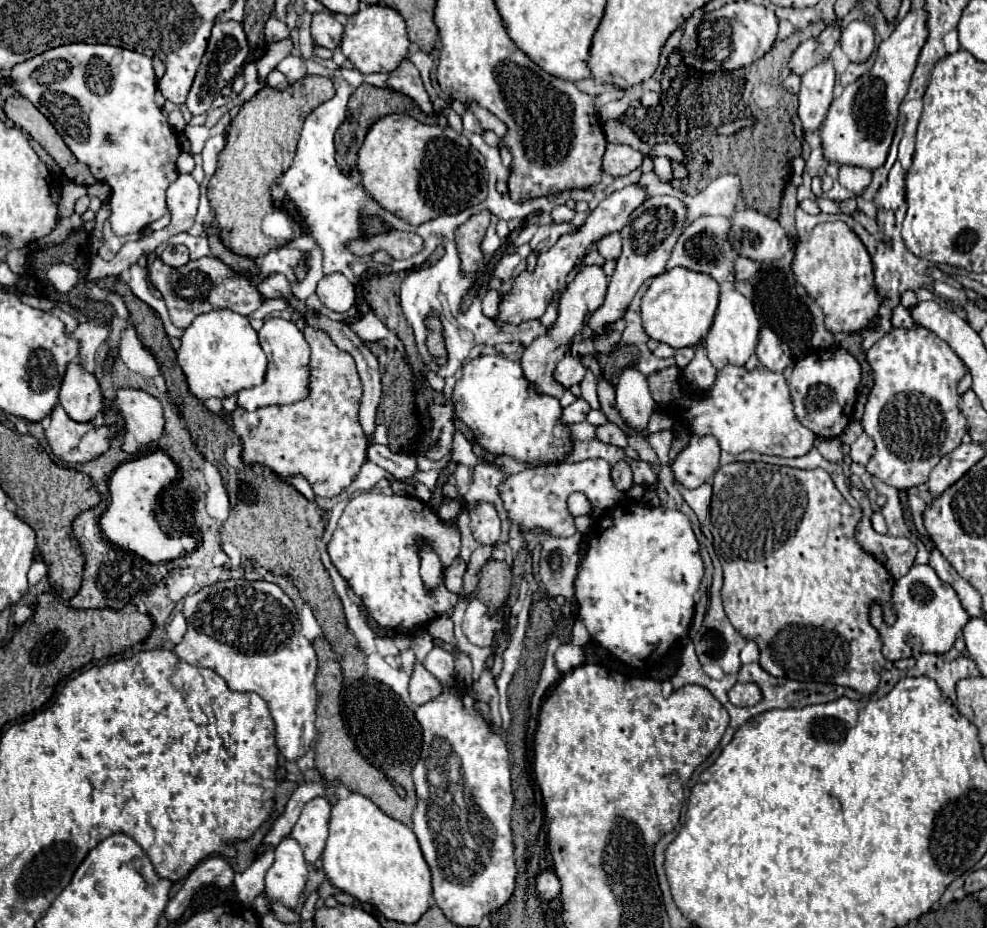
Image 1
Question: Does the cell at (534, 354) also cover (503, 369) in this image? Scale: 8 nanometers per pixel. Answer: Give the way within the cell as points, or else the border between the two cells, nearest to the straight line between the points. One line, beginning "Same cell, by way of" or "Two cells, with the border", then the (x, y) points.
Two cells, with the border (519, 361), (523, 375), (526, 377), (529, 385), (535, 390), (535, 393), (558, 398)

